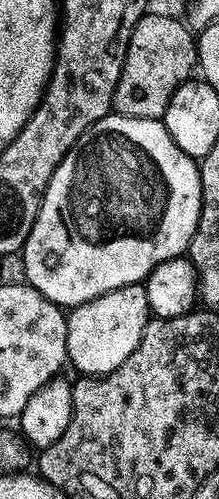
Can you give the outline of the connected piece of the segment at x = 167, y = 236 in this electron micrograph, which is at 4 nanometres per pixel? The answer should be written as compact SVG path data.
M109 112L103 118L97 118L93 125L76 140L71 151L63 157L57 172L49 180L49 188L43 193L43 202L39 205L39 214L31 229L30 236L23 243L23 270L27 273L26 281L39 290L51 302L57 303L60 308L74 308L88 299L94 298L105 290L116 290L126 284L137 284L146 279L151 269L169 258L178 258L188 253L195 229L201 216L201 176L200 163L193 159L175 142L167 131L167 126L158 118L133 118L129 114Z

